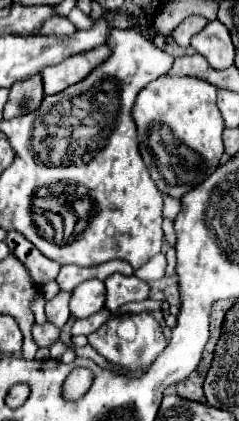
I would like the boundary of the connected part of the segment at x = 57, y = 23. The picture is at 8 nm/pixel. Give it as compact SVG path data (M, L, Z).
M50 18L50 22L46 22L46 26L40 28L40 34L44 36L72 36L76 32L76 26L68 20L68 18Z

